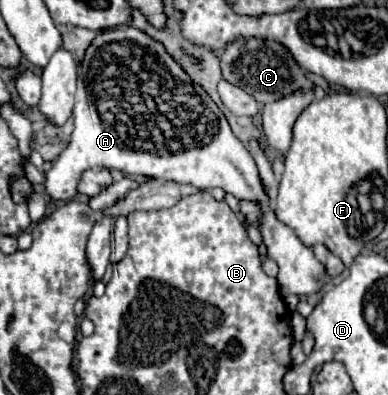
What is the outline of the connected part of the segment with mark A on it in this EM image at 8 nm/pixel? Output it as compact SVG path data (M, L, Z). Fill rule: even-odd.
M125 28L107 30L91 42L77 74L73 108L75 130L69 146L45 174L45 188L53 200L73 198L81 172L89 168L143 174L149 178L191 184L201 190L223 188L237 200L261 206L259 232L269 258L279 264L277 280L283 296L313 296L325 286L323 264L317 262L313 250L305 246L289 226L281 224L269 206L251 152L233 136L227 118L207 92L191 82L159 42L135 28L133 36L131 30ZM131 46L133 56L127 56Z

